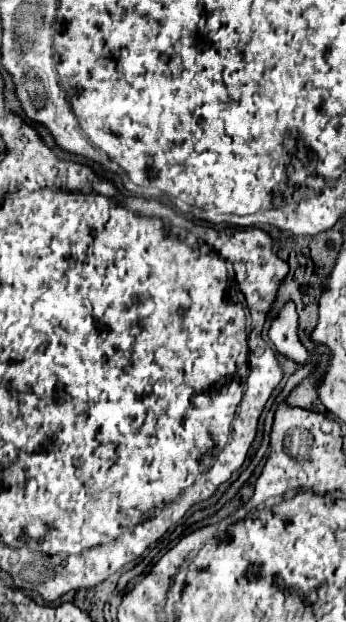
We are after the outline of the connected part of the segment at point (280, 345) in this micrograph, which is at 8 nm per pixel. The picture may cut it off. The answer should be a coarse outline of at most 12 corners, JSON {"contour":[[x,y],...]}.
{"contour":[[286,303],[272,321],[268,337],[284,357],[308,359],[298,339],[294,303]]}

